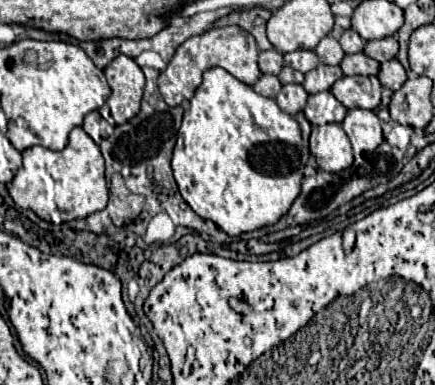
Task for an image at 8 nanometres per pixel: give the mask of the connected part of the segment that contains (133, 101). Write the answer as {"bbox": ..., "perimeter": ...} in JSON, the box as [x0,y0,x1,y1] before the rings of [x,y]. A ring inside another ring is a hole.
{"bbox":[99,55,145,125],"perimeter":[[[117,55],[105,69],[111,97],[99,109],[101,116],[112,125],[121,125],[139,113],[145,75],[141,67],[127,55]]]}

